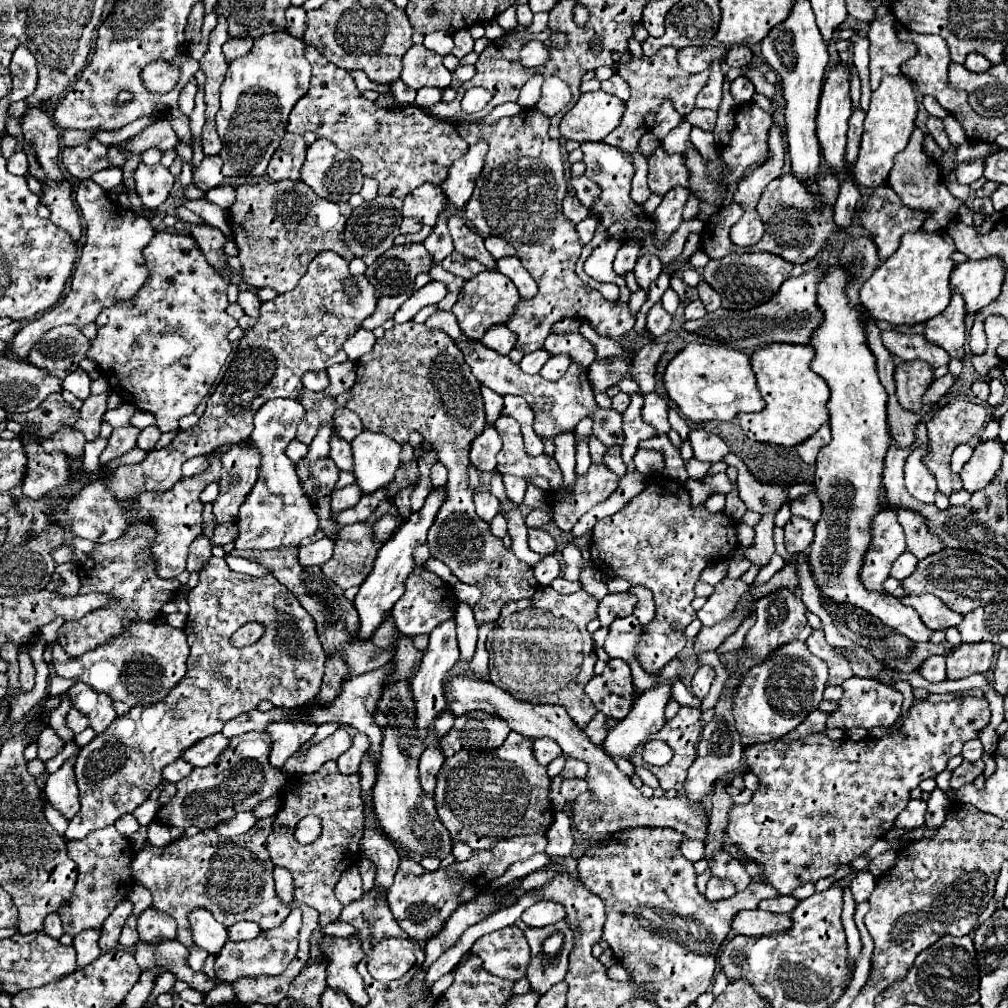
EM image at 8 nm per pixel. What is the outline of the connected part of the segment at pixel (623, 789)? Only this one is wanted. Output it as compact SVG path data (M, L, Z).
M454 677L450 683L446 683L444 691L448 699L448 709L454 711L454 715L464 715L470 711L486 711L490 715L498 715L510 725L512 731L522 733L526 737L550 737L560 745L564 755L580 759L588 765L588 791L576 799L572 807L572 821L574 829L590 841L600 841L616 831L634 827L670 827L690 839L706 841L708 819L702 819L702 815L690 815L690 811L698 811L698 803L690 803L686 797L646 799L642 791L632 785L630 777L624 775L610 757L606 757L602 747L594 745L588 735L578 729L566 713L562 713L560 705L534 705L528 701L520 701L508 691L502 691L500 687L472 677Z

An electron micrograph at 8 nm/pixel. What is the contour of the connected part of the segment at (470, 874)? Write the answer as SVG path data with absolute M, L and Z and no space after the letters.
M522 835L514 839L502 839L502 843L496 843L492 851L474 851L470 859L454 863L448 869L436 869L436 871L424 871L424 867L418 861L404 857L400 859L394 883L386 895L388 907L398 925L402 927L402 931L406 931L410 939L424 943L442 929L442 923L446 923L446 919L464 901L486 891L490 883L502 877L512 863L526 861L536 853L544 853L546 845L548 845L546 835Z

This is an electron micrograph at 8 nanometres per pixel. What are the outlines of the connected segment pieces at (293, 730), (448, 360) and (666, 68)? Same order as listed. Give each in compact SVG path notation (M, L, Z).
M286 719L280 723L270 723L270 729L266 729L272 737L272 753L270 753L270 765L282 769L286 759L296 753L296 749L308 741L316 727L312 723L304 723L300 719Z
M408 321L404 325L394 325L384 333L382 339L376 341L370 353L360 357L356 361L356 383L352 387L354 397L348 401L348 409L360 415L366 429L382 431L394 437L396 443L404 445L410 439L410 433L420 433L424 443L430 443L430 449L438 453L438 461L448 469L448 495L446 503L440 507L434 525L428 531L428 547L430 555L440 559L444 565L450 567L450 571L462 581L472 583L480 587L482 599L474 607L476 623L494 621L500 617L500 609L508 601L518 599L530 599L536 589L538 581L534 579L534 573L526 563L518 561L516 555L504 547L502 539L494 537L490 531L490 523L480 519L474 511L472 495L474 491L468 485L468 451L470 451L470 439L482 431L486 417L484 417L484 403L480 395L478 379L472 375L468 363L464 361L462 349L452 341L452 337L442 329L430 329L426 323Z
M662 47L662 49L660 49L656 55L652 55L652 57L632 57L626 65L620 67L622 71L618 71L618 75L622 75L622 79L628 81L632 93L630 93L630 99L626 101L626 111L624 111L624 115L622 115L622 119L620 119L620 125L618 125L610 135L606 135L604 143L614 145L614 147L618 147L618 149L628 151L628 153L634 155L634 169L636 169L636 173L634 173L634 181L632 181L632 199L634 199L636 203L640 203L640 205L650 197L652 191L650 191L650 187L648 187L648 183L646 183L648 163L646 163L646 159L638 153L638 139L640 139L646 131L650 131L650 125L654 125L656 113L658 113L658 109L660 109L660 105L662 105L664 99L670 99L672 105L674 105L674 109L676 109L680 115L690 113L690 111L694 109L696 95L698 95L700 89L706 85L706 81L708 81L708 77L710 77L710 69L712 69L712 67L708 67L706 71L696 73L696 75L686 73L686 71L678 65L676 55L678 55L678 51L676 51L674 47Z

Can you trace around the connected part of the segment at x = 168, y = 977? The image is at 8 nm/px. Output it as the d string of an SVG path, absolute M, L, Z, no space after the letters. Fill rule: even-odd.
M164 972L155 981L155 987L148 998L150 1004L156 1004L156 998L162 994L170 991L174 985L176 979L174 975L170 972Z

